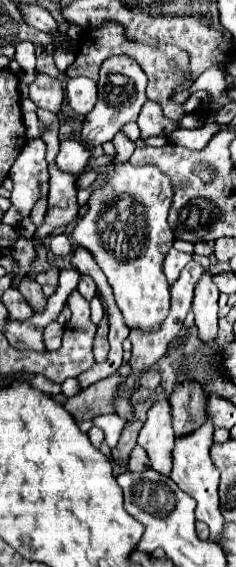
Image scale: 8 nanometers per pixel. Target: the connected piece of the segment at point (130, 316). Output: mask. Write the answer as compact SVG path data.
M113 159L111 165L113 165L113 173L107 177L103 185L97 185L91 191L91 197L87 201L89 205L87 215L77 221L71 233L71 239L77 245L85 247L93 255L101 271L105 273L113 289L115 303L121 309L127 327L155 331L163 323L165 315L169 313L169 283L163 273L163 259L175 243L173 229L167 223L167 213L173 199L173 185L171 185L171 179L153 165L133 167L129 161L119 163L117 159Z

